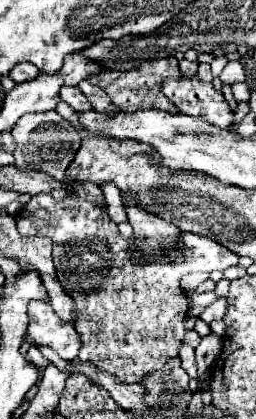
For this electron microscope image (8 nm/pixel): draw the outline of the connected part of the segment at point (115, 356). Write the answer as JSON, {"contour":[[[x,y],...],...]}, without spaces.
{"contour":[[[34,195],[34,197],[24,205],[24,209],[18,213],[18,217],[16,217],[16,227],[18,227],[20,235],[24,235],[24,237],[30,237],[30,235],[46,235],[46,237],[52,239],[52,247],[54,247],[52,259],[54,259],[54,265],[56,265],[58,279],[60,279],[64,291],[74,297],[74,301],[78,303],[78,309],[80,309],[80,321],[76,321],[76,323],[78,323],[78,325],[76,325],[76,331],[78,331],[80,341],[82,341],[78,359],[80,359],[80,361],[90,361],[90,363],[94,363],[96,367],[104,369],[106,373],[118,377],[122,383],[138,383],[138,381],[142,379],[142,375],[146,375],[146,373],[150,373],[150,371],[156,371],[156,369],[162,369],[168,359],[178,357],[178,345],[180,345],[180,343],[188,343],[188,345],[192,345],[192,347],[196,347],[196,345],[200,343],[200,335],[198,335],[196,331],[186,331],[186,329],[184,329],[184,319],[186,319],[186,315],[188,315],[188,303],[186,303],[186,295],[182,293],[182,289],[180,289],[180,285],[178,285],[180,279],[182,279],[182,275],[186,275],[186,273],[196,273],[196,271],[208,271],[208,273],[210,273],[210,271],[214,271],[214,269],[224,271],[224,269],[228,269],[228,267],[232,267],[232,265],[238,263],[238,255],[232,253],[230,249],[226,249],[224,245],[220,245],[220,243],[216,243],[216,241],[212,241],[212,239],[200,237],[200,235],[192,235],[192,233],[186,233],[186,235],[182,233],[182,237],[180,237],[182,241],[180,241],[180,243],[172,243],[172,245],[170,245],[170,243],[162,245],[160,241],[140,241],[140,239],[134,241],[134,239],[124,239],[124,237],[120,235],[120,231],[118,231],[118,225],[116,225],[114,221],[110,221],[110,217],[108,217],[106,213],[102,213],[100,205],[88,203],[88,201],[84,201],[84,199],[78,199],[76,195],[74,195],[72,199],[68,197],[68,199],[62,201],[62,203],[54,201],[50,195]]]}

